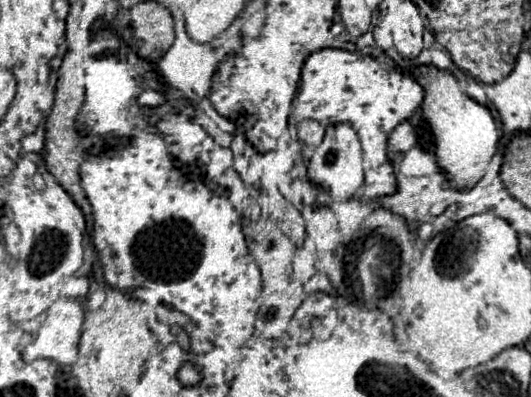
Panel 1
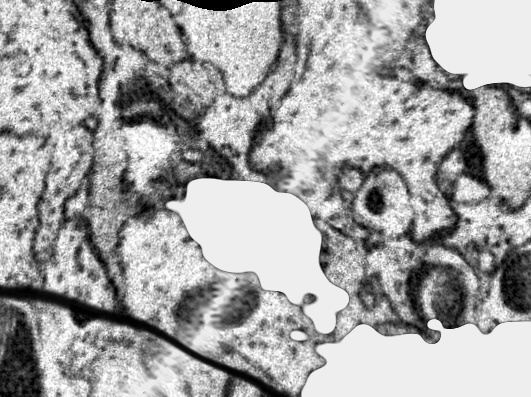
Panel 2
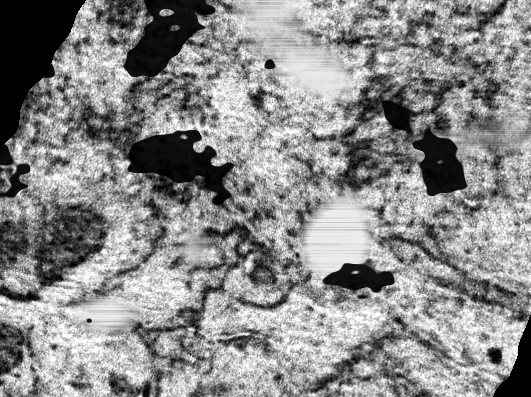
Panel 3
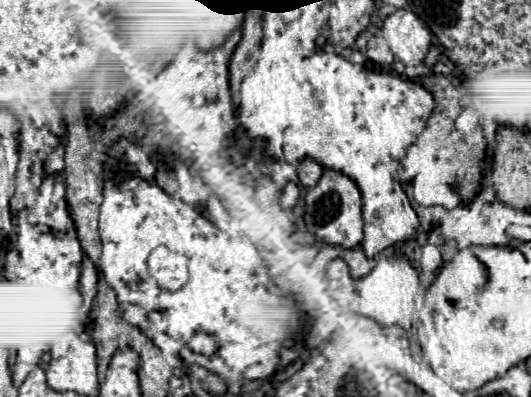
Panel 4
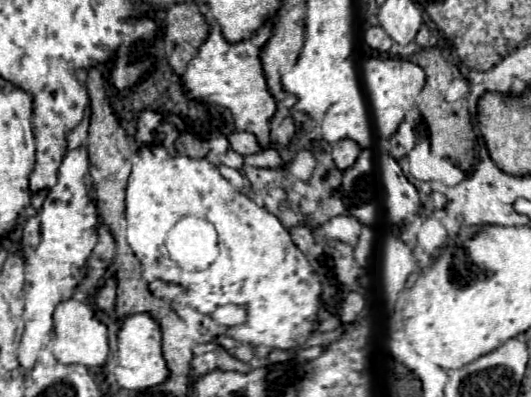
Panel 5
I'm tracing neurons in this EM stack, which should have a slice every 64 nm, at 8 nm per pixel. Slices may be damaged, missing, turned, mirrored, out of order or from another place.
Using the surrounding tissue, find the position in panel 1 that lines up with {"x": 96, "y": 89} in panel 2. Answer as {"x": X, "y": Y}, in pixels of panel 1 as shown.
{"x": 66, "y": 31}

